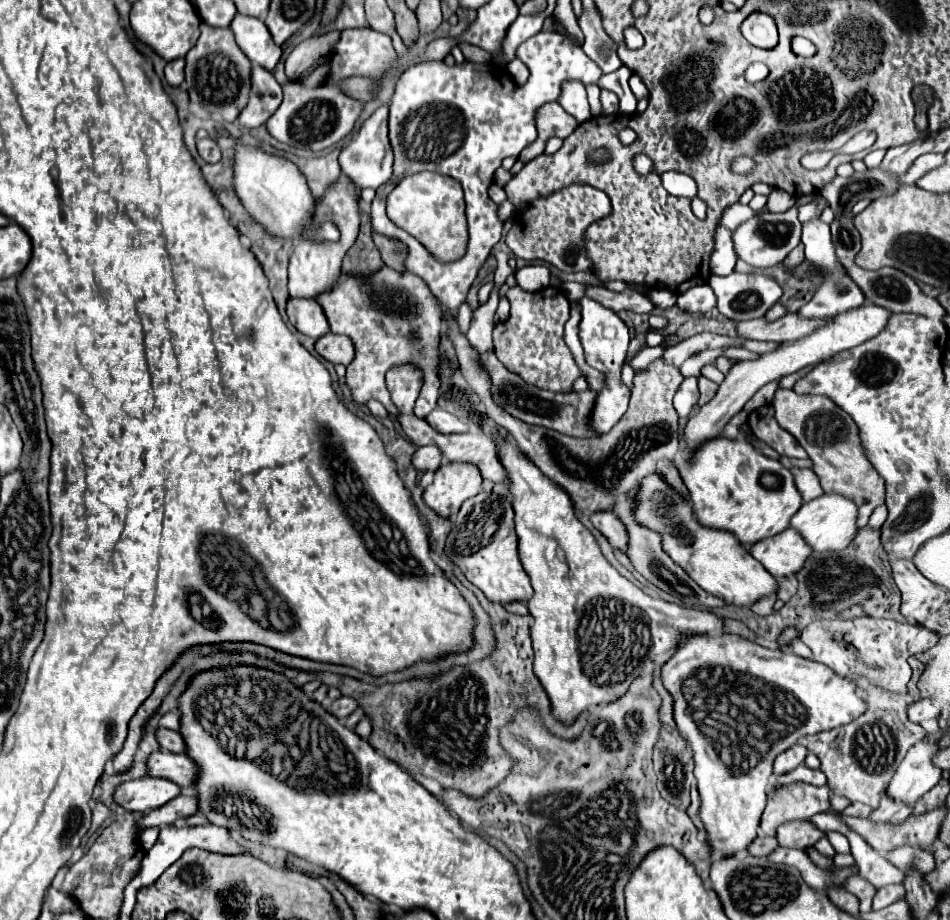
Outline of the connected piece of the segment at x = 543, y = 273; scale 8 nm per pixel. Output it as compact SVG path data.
M524 266L514 274L518 286L526 292L538 292L550 286L550 270L546 266Z

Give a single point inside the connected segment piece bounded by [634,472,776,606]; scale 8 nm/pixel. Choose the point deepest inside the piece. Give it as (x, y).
(714, 559)

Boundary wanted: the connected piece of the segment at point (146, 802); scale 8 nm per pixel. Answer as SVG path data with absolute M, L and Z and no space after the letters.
M140 778L116 788L116 802L130 812L152 812L180 794L180 786L166 778Z

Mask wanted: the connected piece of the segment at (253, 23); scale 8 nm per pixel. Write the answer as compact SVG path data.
M236 14L230 24L230 30L234 32L236 44L250 58L252 64L258 64L266 70L272 70L276 66L276 62L282 56L282 50L280 46L274 44L262 20L244 16L244 14Z

